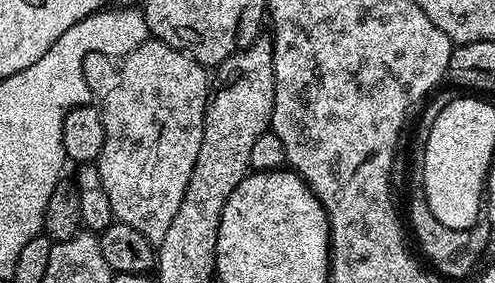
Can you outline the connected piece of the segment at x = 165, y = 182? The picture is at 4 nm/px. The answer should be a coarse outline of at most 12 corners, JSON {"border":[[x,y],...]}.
{"border":[[164,41],[102,104],[102,187],[158,247],[202,147],[209,70]]}

